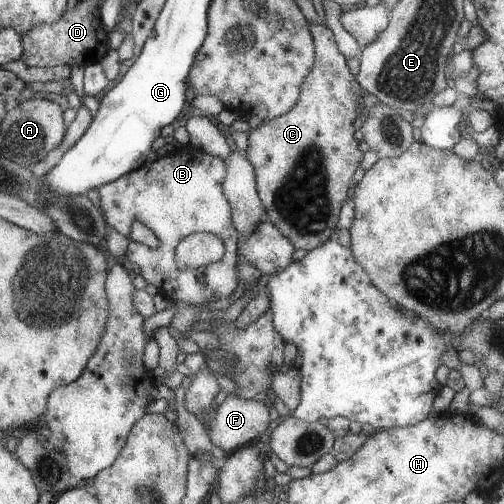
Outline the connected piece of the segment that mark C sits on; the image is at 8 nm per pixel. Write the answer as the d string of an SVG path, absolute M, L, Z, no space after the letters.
M310 22L308 26L310 27L310 35L314 44L314 59L312 67L309 69L309 74L305 75L305 78L301 83L297 102L279 116L273 117L272 119L262 119L256 128L253 128L248 132L247 147L242 151L244 157L251 163L251 166L253 166L256 191L259 200L264 206L266 219L269 220L273 226L277 227L277 230L291 242L295 249L303 248L303 251L310 251L324 240L329 239L332 235L338 221L337 215L339 214L342 204L347 199L347 190L349 190L350 185L356 178L358 164L362 157L362 153L357 147L358 142L353 138L354 129L352 127L353 120L358 116L357 106L360 105L359 99L362 97L362 95L359 94L360 84L347 68L347 64L345 63L346 58L339 52L331 29L325 25L316 24L314 22Z

